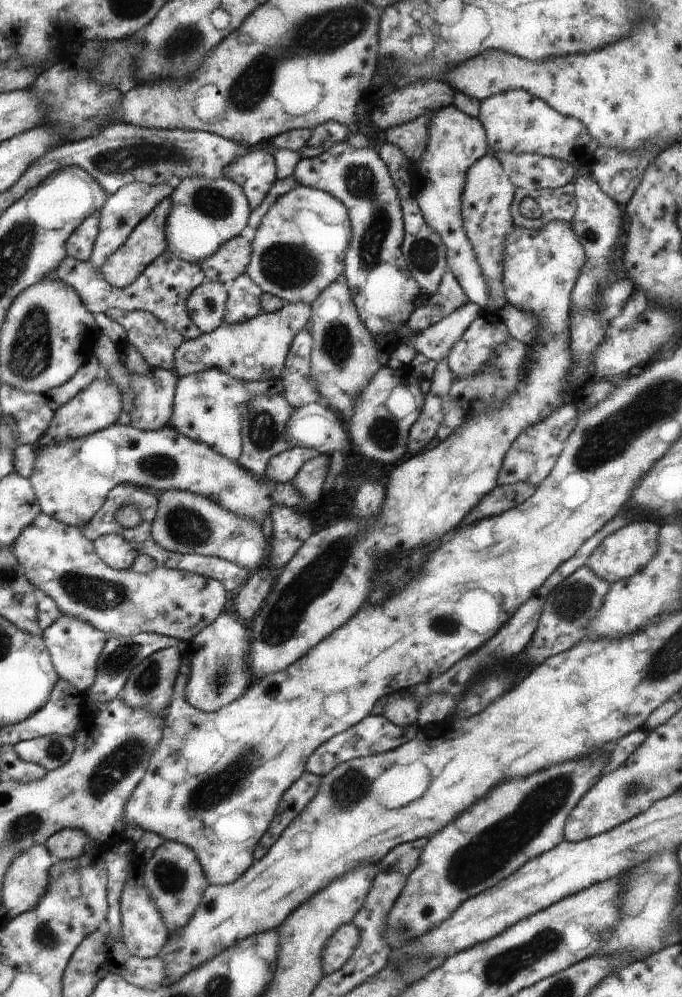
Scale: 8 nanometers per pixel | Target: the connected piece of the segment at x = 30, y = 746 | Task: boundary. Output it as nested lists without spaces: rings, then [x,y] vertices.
[[[54,733],[19,742],[13,747],[22,760],[40,765],[47,771],[53,771],[60,769],[71,760],[76,740]]]

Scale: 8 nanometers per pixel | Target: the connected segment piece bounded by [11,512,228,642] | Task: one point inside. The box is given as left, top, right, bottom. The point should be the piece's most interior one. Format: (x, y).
(59, 559)

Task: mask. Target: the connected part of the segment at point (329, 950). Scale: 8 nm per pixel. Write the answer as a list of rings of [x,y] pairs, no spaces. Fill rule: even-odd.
[[[354,924],[339,926],[324,945],[321,954],[322,968],[325,975],[340,970],[352,956],[360,942],[360,931]]]

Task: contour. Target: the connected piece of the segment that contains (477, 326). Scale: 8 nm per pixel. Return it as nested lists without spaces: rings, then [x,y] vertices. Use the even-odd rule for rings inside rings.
[[[484,309],[448,351],[446,360],[455,378],[479,373],[492,358],[494,348],[509,336],[499,314]]]

